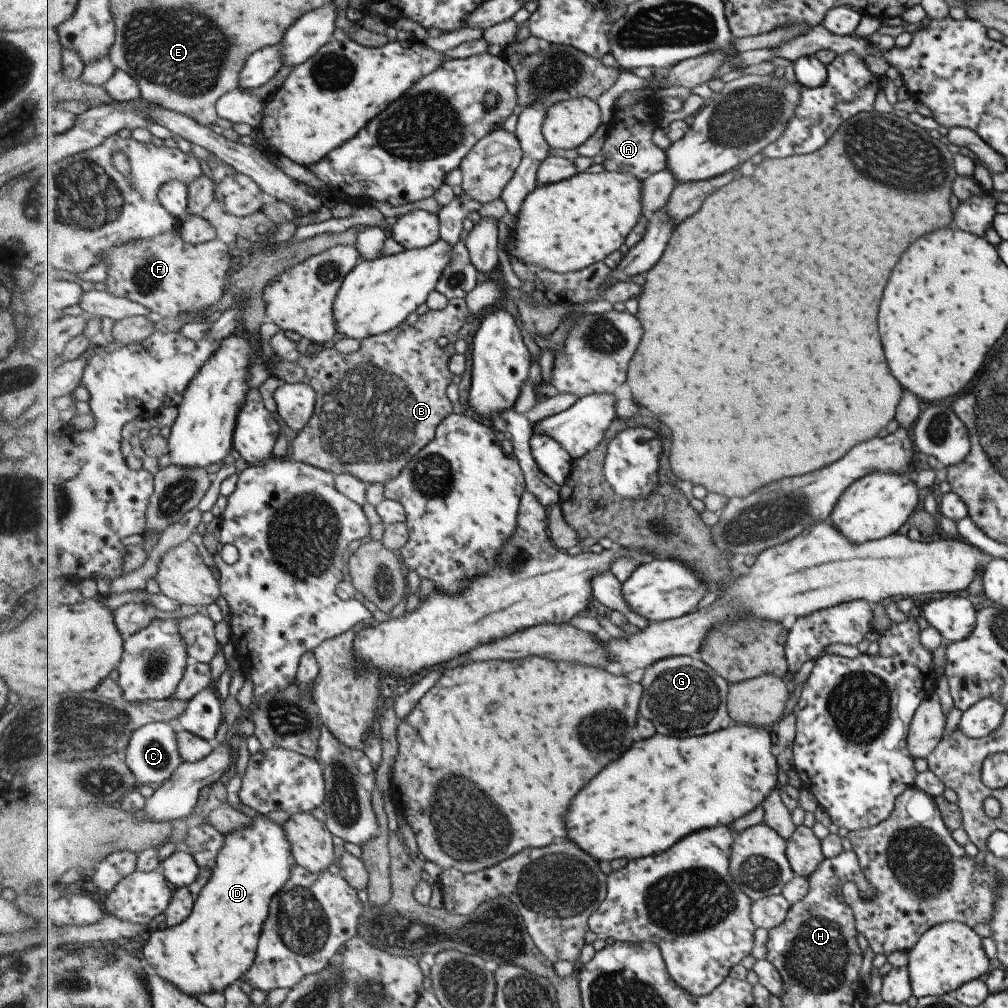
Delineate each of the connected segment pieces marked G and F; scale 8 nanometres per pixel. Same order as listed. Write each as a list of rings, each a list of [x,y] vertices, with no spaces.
[[[690,655],[664,658],[645,669],[641,683],[645,692],[641,701],[640,716],[648,718],[659,730],[659,734],[683,737],[701,736],[701,734],[708,735],[737,724],[728,709],[731,683],[701,659],[695,660]]]
[[[179,226],[159,236],[135,239],[121,246],[112,246],[106,250],[102,262],[108,267],[104,282],[108,293],[117,298],[123,297],[137,302],[162,317],[179,317],[181,313],[187,311],[213,309],[224,297],[227,276],[240,264],[240,261],[231,256],[229,246],[223,240],[189,244],[184,241]]]

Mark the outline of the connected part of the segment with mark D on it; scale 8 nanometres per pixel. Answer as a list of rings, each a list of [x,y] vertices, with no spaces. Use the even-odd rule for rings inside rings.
[[[252,818],[252,826],[244,831],[226,835],[226,843],[211,880],[201,891],[196,906],[187,918],[177,926],[153,931],[145,936],[142,957],[153,973],[172,982],[186,995],[196,997],[211,992],[223,993],[233,983],[240,982],[244,974],[253,966],[260,943],[264,924],[268,920],[273,897],[285,886],[292,875],[296,862],[285,829],[267,818]]]

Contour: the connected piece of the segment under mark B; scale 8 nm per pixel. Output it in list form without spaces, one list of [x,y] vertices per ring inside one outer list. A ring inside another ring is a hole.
[[[451,299],[447,308],[440,311],[429,310],[424,315],[419,316],[419,319],[414,325],[407,323],[400,324],[392,331],[386,332],[383,335],[372,335],[369,338],[361,341],[361,348],[355,353],[339,353],[331,346],[323,347],[321,350],[312,354],[307,352],[304,356],[295,362],[281,362],[277,365],[277,370],[273,370],[272,374],[277,374],[281,380],[290,380],[291,382],[305,382],[311,385],[315,392],[317,392],[316,411],[309,424],[294,438],[292,442],[292,455],[296,461],[301,461],[322,469],[327,472],[332,472],[335,475],[342,475],[345,473],[352,474],[368,484],[379,483],[385,485],[390,480],[396,479],[401,471],[411,462],[414,456],[423,451],[429,443],[436,438],[437,427],[444,422],[445,418],[453,414],[453,402],[447,396],[447,388],[453,382],[453,373],[450,369],[450,360],[456,353],[455,343],[458,340],[457,331],[463,328],[467,316],[471,313],[466,299]],[[441,336],[449,339],[447,346],[441,348],[439,346],[439,338]]]

